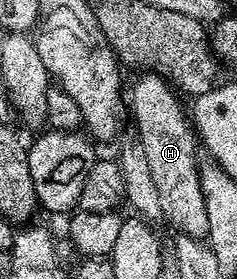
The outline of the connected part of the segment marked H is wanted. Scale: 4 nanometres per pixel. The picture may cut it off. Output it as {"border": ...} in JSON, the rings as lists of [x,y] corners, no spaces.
{"border":[[[142,72],[137,75],[134,87],[128,90],[128,106],[132,111],[132,126],[136,131],[138,141],[144,144],[144,152],[148,156],[148,168],[152,171],[152,181],[156,183],[156,192],[160,195],[160,208],[163,219],[175,226],[175,231],[186,234],[190,238],[205,239],[210,233],[208,228],[208,208],[204,208],[204,192],[200,192],[200,176],[198,164],[200,155],[200,142],[196,137],[188,114],[182,111],[178,103],[179,95],[172,89],[171,83],[167,82],[161,74]]]}

